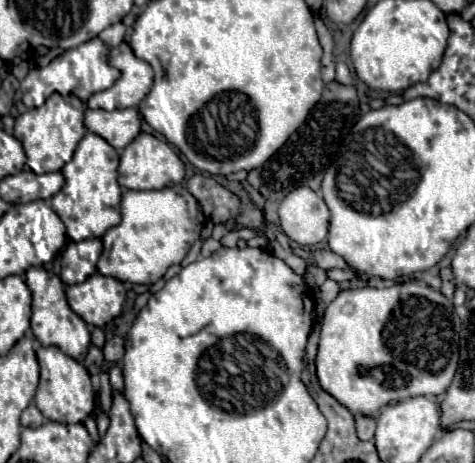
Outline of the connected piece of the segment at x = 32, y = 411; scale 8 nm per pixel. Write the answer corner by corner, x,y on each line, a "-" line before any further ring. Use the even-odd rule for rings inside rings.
30,403
20,417
20,423
24,427
40,427
44,423
44,415
38,411
38,407
34,403

